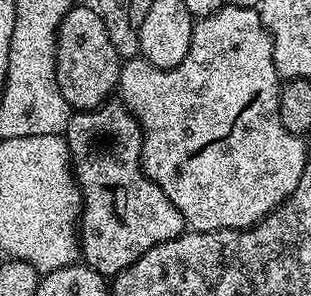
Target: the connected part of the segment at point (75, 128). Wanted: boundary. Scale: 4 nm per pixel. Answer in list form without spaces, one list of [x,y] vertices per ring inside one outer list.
[[[109,100],[96,110],[82,110],[73,113],[66,131],[66,139],[68,141],[69,152],[74,159],[75,180],[80,187],[81,200],[83,202],[78,225],[79,253],[82,255],[83,261],[91,266],[92,269],[97,270],[98,273],[105,276],[115,276],[120,271],[125,270],[130,264],[134,264],[134,260],[138,260],[146,252],[150,252],[150,248],[154,248],[166,240],[174,240],[178,235],[185,233],[186,223],[182,212],[178,212],[178,208],[174,208],[174,204],[166,196],[166,192],[162,192],[162,188],[158,188],[158,184],[154,184],[144,175],[144,167],[140,165],[140,153],[142,152],[142,144],[144,143],[144,133],[140,130],[139,120],[132,115],[123,102]]]

